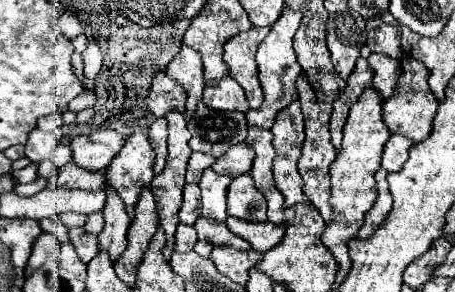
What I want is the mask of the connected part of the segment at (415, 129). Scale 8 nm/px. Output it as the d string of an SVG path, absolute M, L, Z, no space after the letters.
M411 56L401 58L401 76L397 80L395 92L389 100L383 102L383 122L393 134L403 134L415 142L421 142L429 136L431 122L437 112L437 98L429 90L427 78L429 78L429 68L423 62L413 60Z

